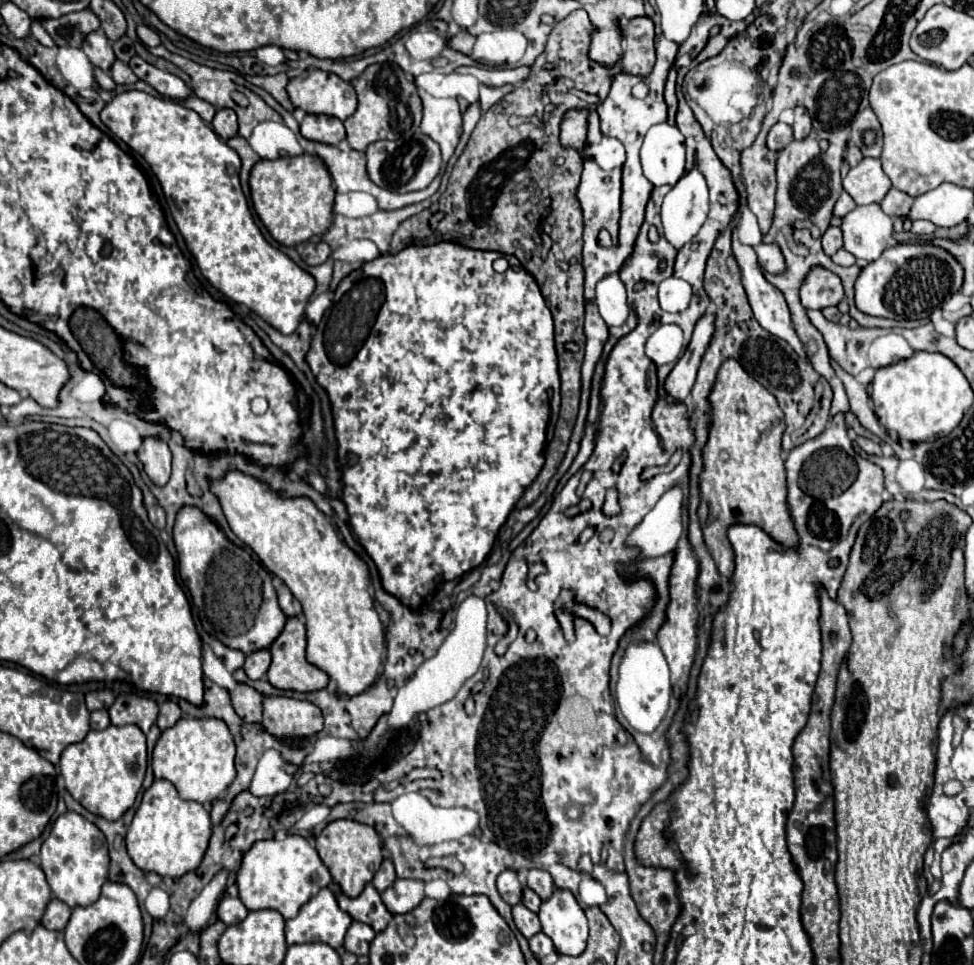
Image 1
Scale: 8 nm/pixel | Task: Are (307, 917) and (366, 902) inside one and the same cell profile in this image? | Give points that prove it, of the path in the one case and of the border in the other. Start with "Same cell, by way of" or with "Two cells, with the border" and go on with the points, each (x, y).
Two cells, with the border (330, 886), (332, 892), (334, 893), (335, 899), (337, 899), (339, 907), (344, 912), (349, 913), (349, 915), (354, 920)

